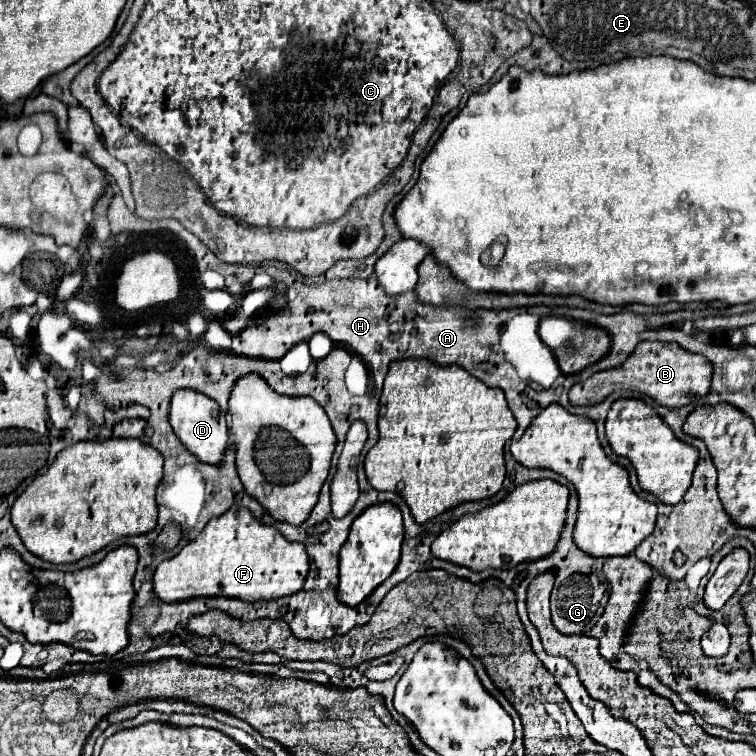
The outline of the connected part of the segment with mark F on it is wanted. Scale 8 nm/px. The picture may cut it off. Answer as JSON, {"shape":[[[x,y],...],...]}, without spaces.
{"shape":[[[236,506],[224,512],[224,516],[216,516],[208,520],[204,530],[196,540],[188,542],[174,558],[158,564],[154,572],[154,592],[164,602],[186,600],[192,596],[226,596],[226,598],[242,598],[242,600],[272,600],[290,596],[298,592],[308,574],[308,556],[304,544],[286,540],[276,528],[264,526],[250,514],[248,508]]]}

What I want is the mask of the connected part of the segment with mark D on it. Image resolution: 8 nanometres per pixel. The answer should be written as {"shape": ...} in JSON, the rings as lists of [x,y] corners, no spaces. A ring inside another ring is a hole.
{"shape":[[[182,388],[172,394],[170,424],[174,428],[174,434],[188,448],[188,452],[192,452],[200,462],[218,464],[222,460],[222,454],[226,450],[226,442],[228,442],[228,426],[226,426],[224,416],[226,414],[220,410],[220,406],[212,398],[196,392],[196,390]]]}

